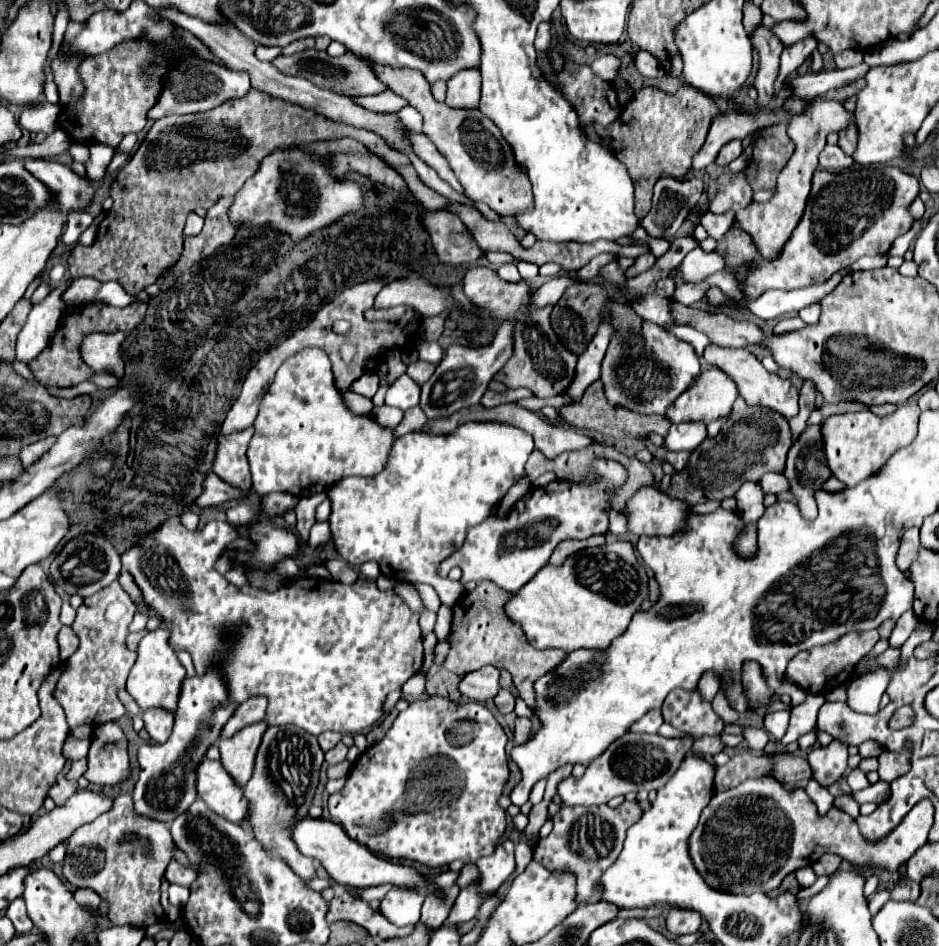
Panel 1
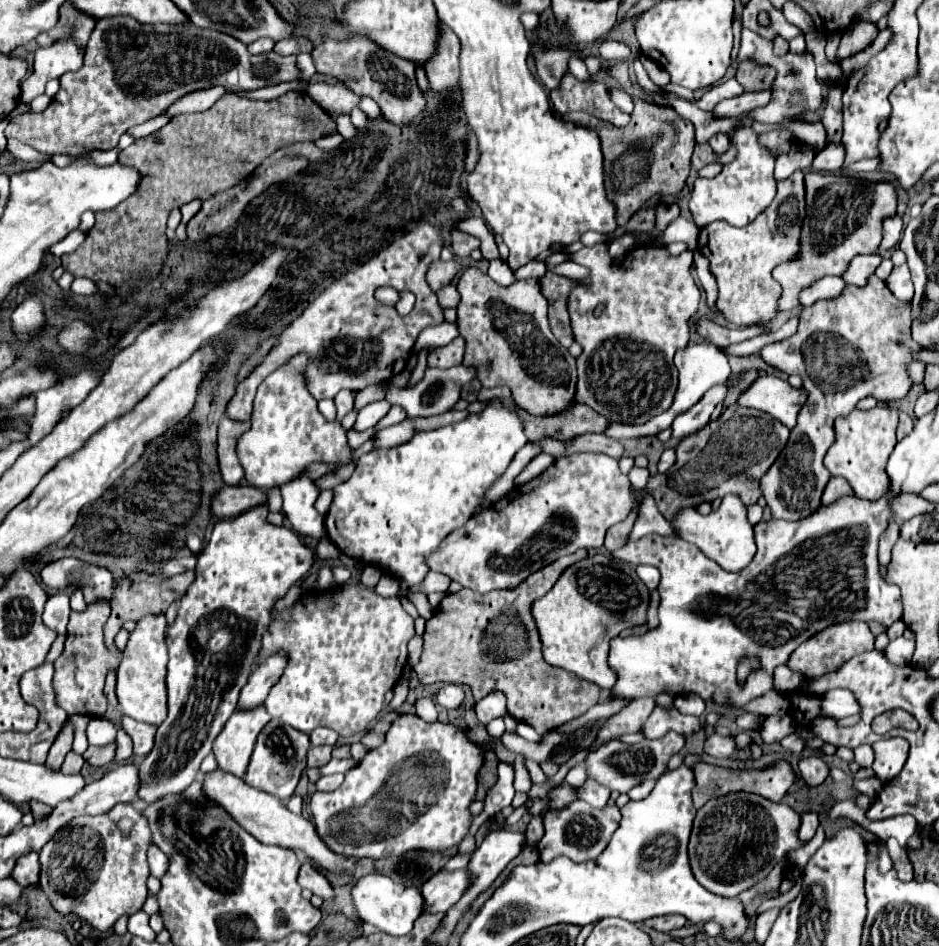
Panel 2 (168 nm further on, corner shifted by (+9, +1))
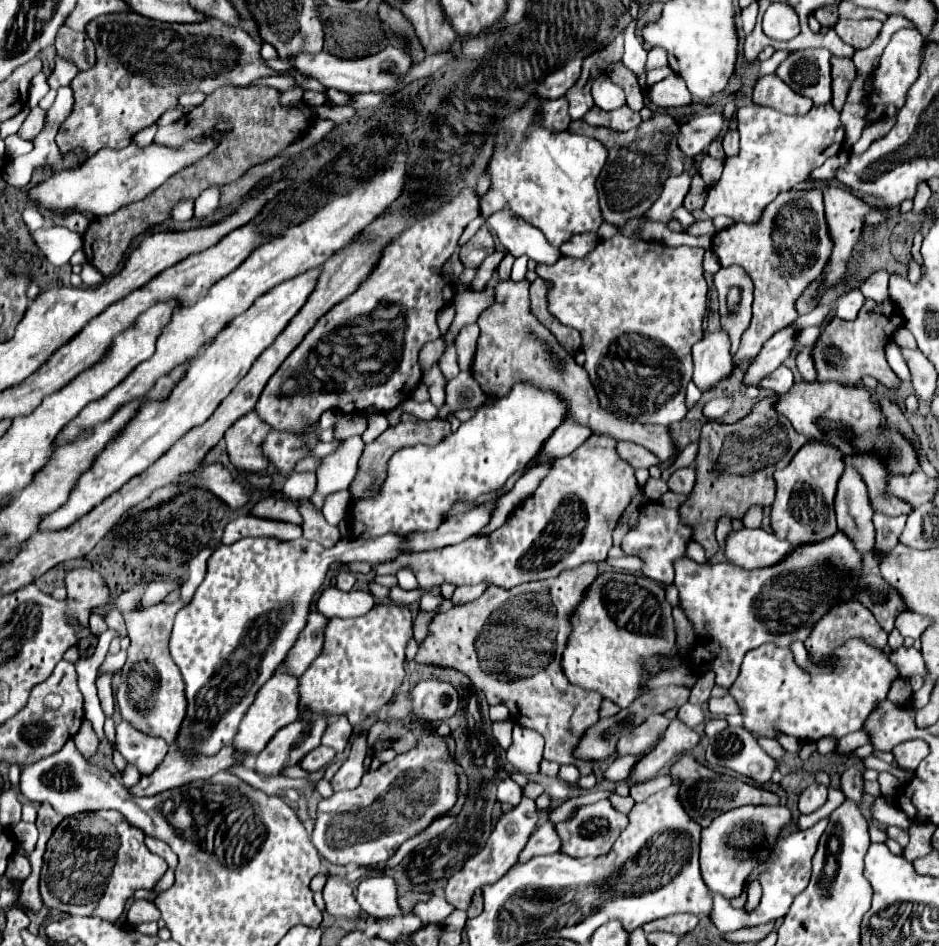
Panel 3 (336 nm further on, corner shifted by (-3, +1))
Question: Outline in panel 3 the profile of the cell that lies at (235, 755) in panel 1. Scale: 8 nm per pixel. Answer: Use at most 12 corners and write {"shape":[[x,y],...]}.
{"shape":[[285,667],[259,689],[233,745],[257,755],[297,719],[299,679]]}

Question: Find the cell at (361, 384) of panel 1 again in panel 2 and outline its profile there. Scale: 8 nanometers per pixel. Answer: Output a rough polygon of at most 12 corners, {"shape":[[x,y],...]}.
{"shape":[[341,389],[335,397],[337,421],[341,421],[355,403],[355,391]]}

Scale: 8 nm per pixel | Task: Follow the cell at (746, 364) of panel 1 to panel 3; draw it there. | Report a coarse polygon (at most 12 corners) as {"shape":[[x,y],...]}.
{"shape":[[795,383],[793,429],[911,475],[919,455],[865,387]]}

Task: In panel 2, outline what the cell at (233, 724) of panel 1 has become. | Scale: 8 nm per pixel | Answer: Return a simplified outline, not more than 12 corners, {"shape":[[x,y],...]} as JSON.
{"shape":[[285,653],[269,657],[241,689],[237,709],[259,707],[285,665]]}

